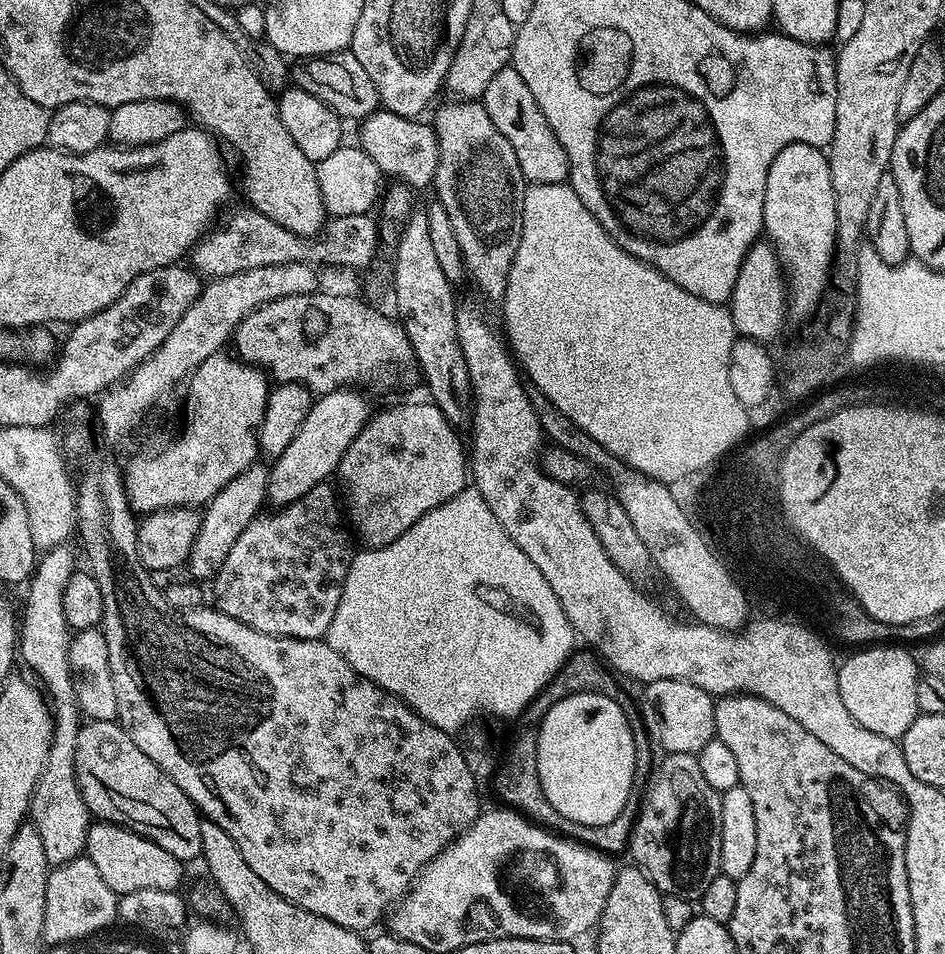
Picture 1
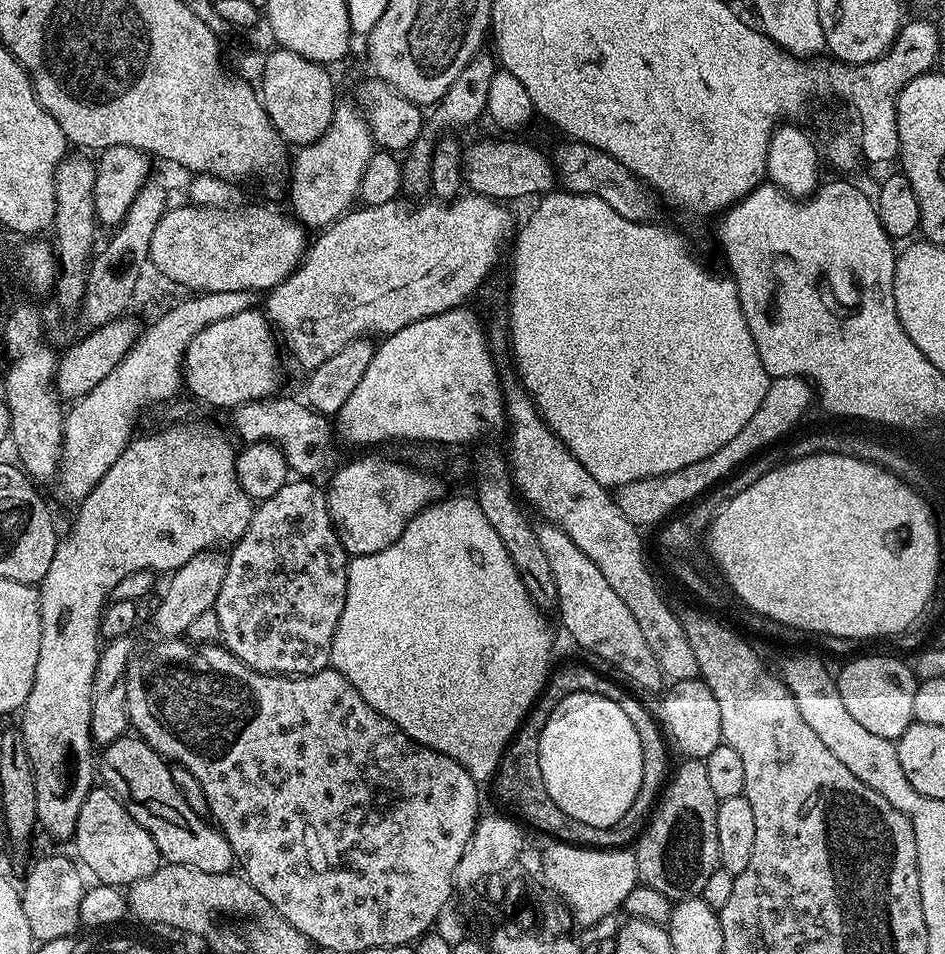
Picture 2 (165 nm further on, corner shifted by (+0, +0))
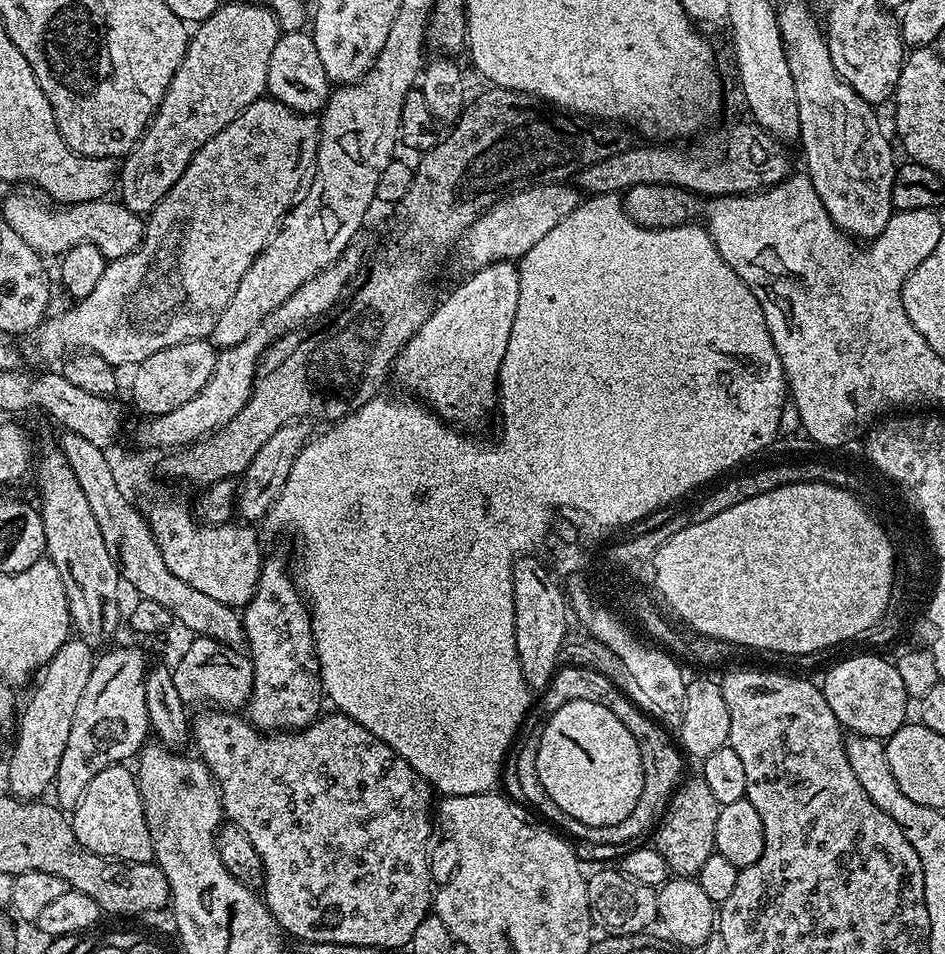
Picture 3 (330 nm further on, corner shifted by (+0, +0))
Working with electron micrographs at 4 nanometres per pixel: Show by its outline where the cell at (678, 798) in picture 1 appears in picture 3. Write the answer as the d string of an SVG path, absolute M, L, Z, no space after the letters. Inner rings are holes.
M699 774L690 776L676 789L654 829L654 846L658 854L662 854L669 873L676 878L695 877L702 870L702 862L706 862L706 858L716 851L714 829L718 827L718 814L722 810L718 798L714 798L710 786L706 786L704 777Z

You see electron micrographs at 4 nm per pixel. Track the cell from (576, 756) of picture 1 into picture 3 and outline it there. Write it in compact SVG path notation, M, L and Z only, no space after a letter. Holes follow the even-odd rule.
M575 700L547 717L544 733L539 733L536 745L538 778L544 781L546 794L558 802L570 818L578 818L588 828L614 826L634 810L638 794L642 794L642 762L640 751L629 732L608 714L606 706L598 702Z

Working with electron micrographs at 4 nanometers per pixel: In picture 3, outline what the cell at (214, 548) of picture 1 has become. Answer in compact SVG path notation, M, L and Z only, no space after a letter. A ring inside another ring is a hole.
M114 648L110 652L104 652L95 657L95 664L90 680L86 682L86 690L82 690L82 698L78 701L78 710L74 710L74 726L70 726L70 742L66 742L66 750L62 750L62 762L58 762L58 774L54 781L54 797L55 803L64 810L74 810L82 802L82 798L86 794L86 786L90 786L90 781L96 777L101 770L106 770L106 766L114 766L115 764L124 764L128 759L135 757L137 753L145 747L146 741L150 736L150 725L148 722L148 711L146 710L146 686L144 685L144 677L147 676L150 667L150 660L147 660L142 653L136 648Z

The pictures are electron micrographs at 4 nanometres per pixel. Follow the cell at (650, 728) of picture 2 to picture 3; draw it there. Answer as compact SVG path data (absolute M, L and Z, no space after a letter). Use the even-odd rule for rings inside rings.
M530 734L529 735L529 747L528 748L523 747L519 743L517 743L515 745L514 751L511 753L511 755L509 755L507 757L506 763L503 765L503 768L502 768L502 780L503 780L503 783L505 785L507 785L507 784L509 784L509 782L522 782L522 788L524 788L524 792L526 792L526 794L528 794L528 796L530 796L530 798L532 798L532 800L534 800L534 802L536 802L536 804L538 804L538 806L542 806L542 818L545 821L547 821L547 823L549 825L557 824L557 826L556 825L552 825L552 826L555 826L557 829L559 829L559 831L561 833L563 833L563 835L565 837L571 838L573 841L576 841L576 840L585 840L585 842L588 843L588 844L628 844L629 843L628 845L631 845L633 842L636 842L636 841L632 841L631 842L631 840L638 839L639 836L642 835L643 832L647 830L647 828L648 828L648 831L649 830L652 830L652 829L655 829L656 825L659 824L659 822L660 822L660 817L663 816L665 810L667 810L668 803L672 800L672 795L674 795L674 793L676 792L676 789L677 788L675 786L673 786L672 784L668 784L668 780L664 780L664 784L652 784L652 780L648 780L648 784L642 784L642 794L638 794L638 802L634 806L634 810L630 810L630 814L626 814L626 818L622 818L622 822L618 822L614 826L602 826L601 828L588 828L582 822L578 822L578 818L570 818L570 814L566 814L566 810L562 810L558 806L558 802L554 802L554 798L550 798L550 794L546 794L546 790L544 789L544 781L543 780L540 780L538 778L538 768L532 768L532 759L534 759L534 757L536 756L536 745L537 745L537 742L538 742L537 737L535 735Z

